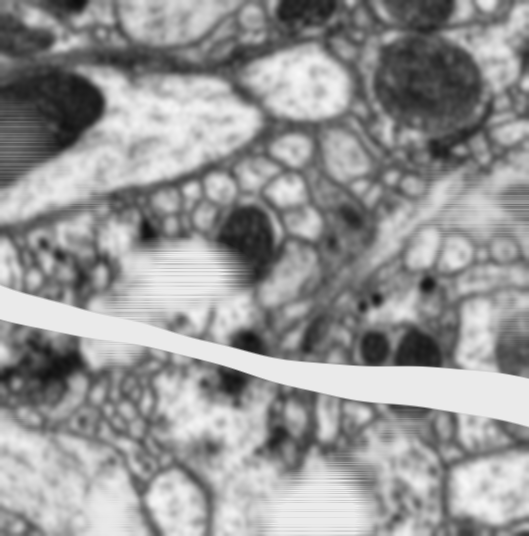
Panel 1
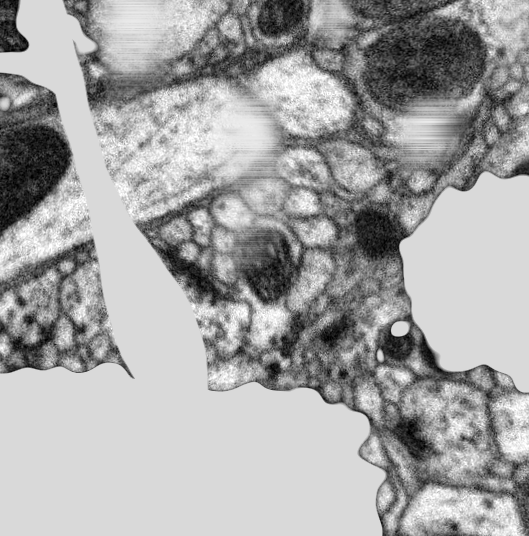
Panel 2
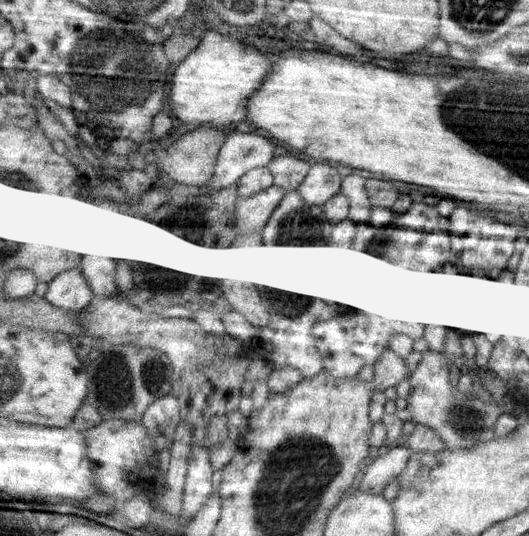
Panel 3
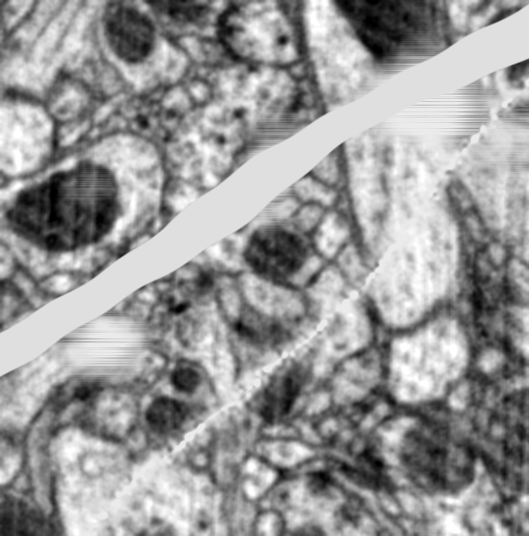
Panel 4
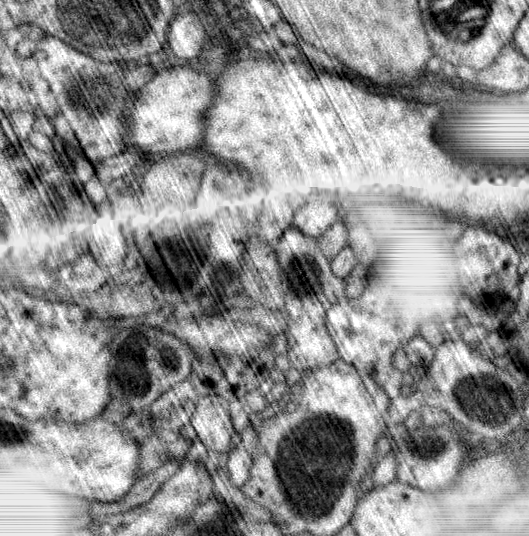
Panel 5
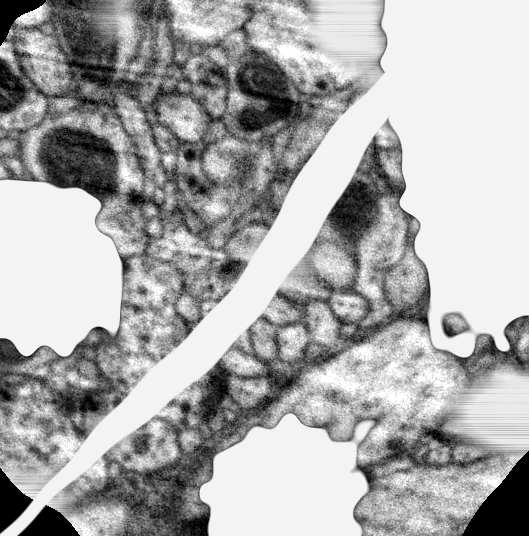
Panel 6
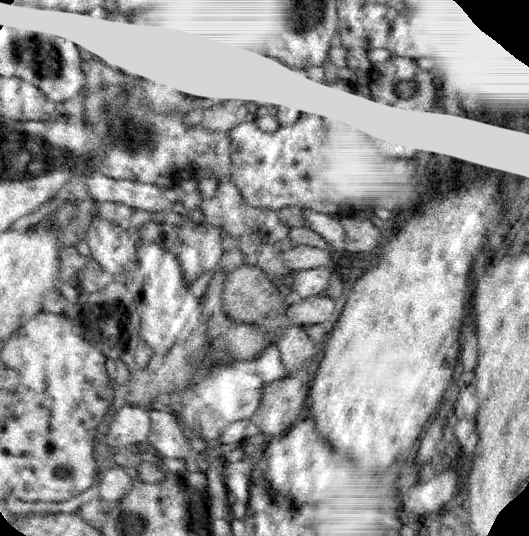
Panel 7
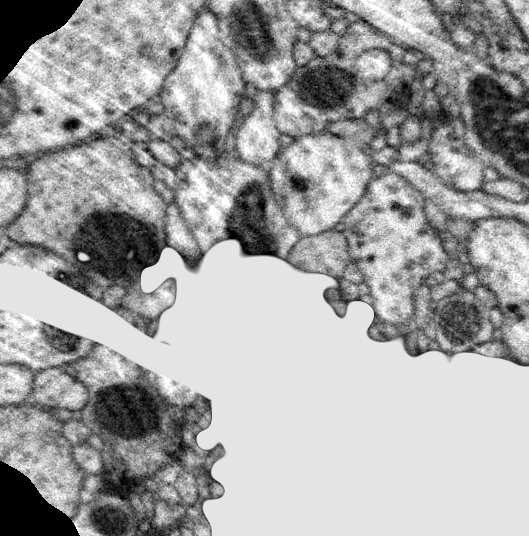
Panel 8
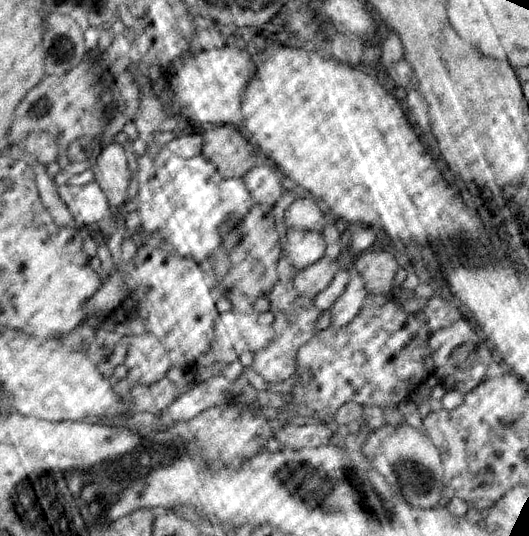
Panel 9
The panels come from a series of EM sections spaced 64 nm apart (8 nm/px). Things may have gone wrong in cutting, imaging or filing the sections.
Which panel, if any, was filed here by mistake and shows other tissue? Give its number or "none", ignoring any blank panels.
8

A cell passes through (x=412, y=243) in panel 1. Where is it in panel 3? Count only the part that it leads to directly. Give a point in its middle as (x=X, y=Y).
(x=101, y=270)

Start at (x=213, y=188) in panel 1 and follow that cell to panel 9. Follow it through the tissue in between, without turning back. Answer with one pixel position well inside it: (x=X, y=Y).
(x=303, y=248)

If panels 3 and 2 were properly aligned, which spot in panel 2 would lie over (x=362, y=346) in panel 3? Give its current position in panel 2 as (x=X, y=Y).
(x=208, y=328)

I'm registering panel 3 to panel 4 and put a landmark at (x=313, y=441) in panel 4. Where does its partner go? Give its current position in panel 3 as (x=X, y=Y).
(x=119, y=191)

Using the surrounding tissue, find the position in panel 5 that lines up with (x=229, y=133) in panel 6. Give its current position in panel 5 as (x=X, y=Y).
(x=193, y=367)

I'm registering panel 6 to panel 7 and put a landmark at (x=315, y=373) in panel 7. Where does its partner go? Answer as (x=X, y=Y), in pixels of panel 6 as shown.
(x=388, y=320)

